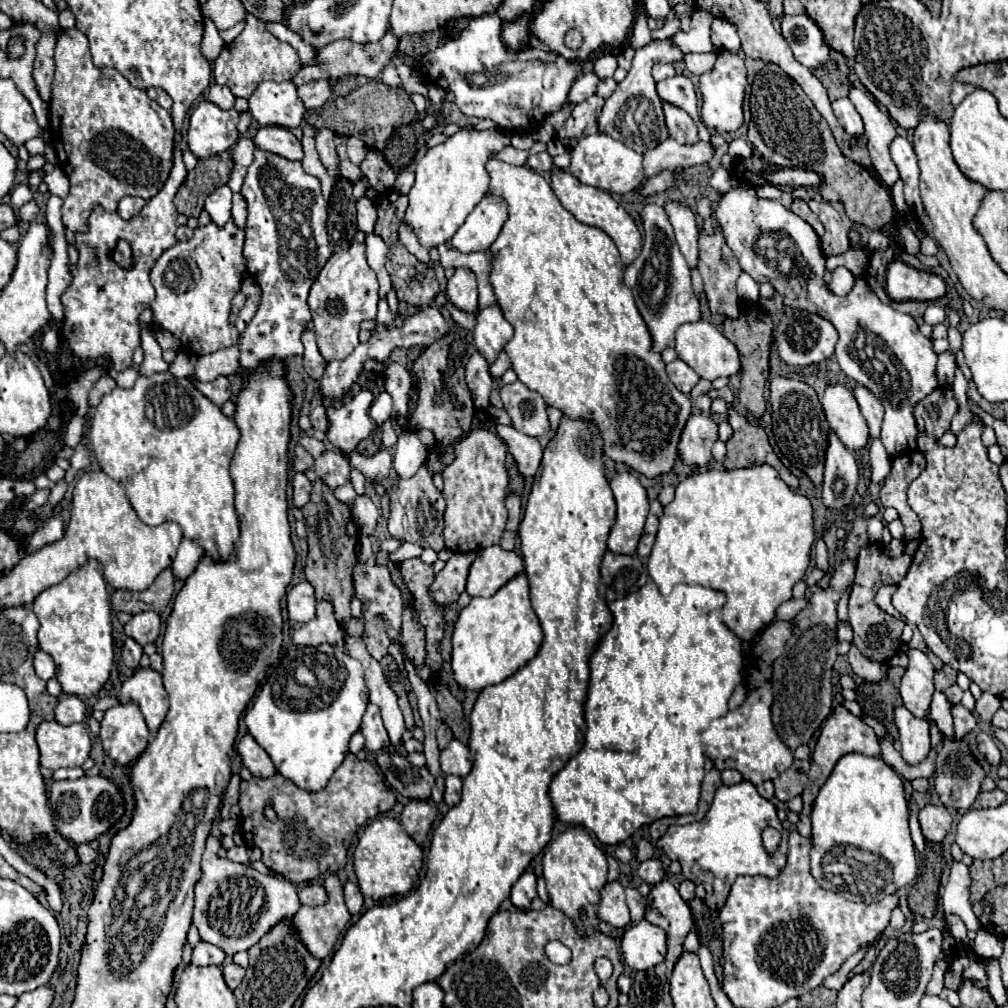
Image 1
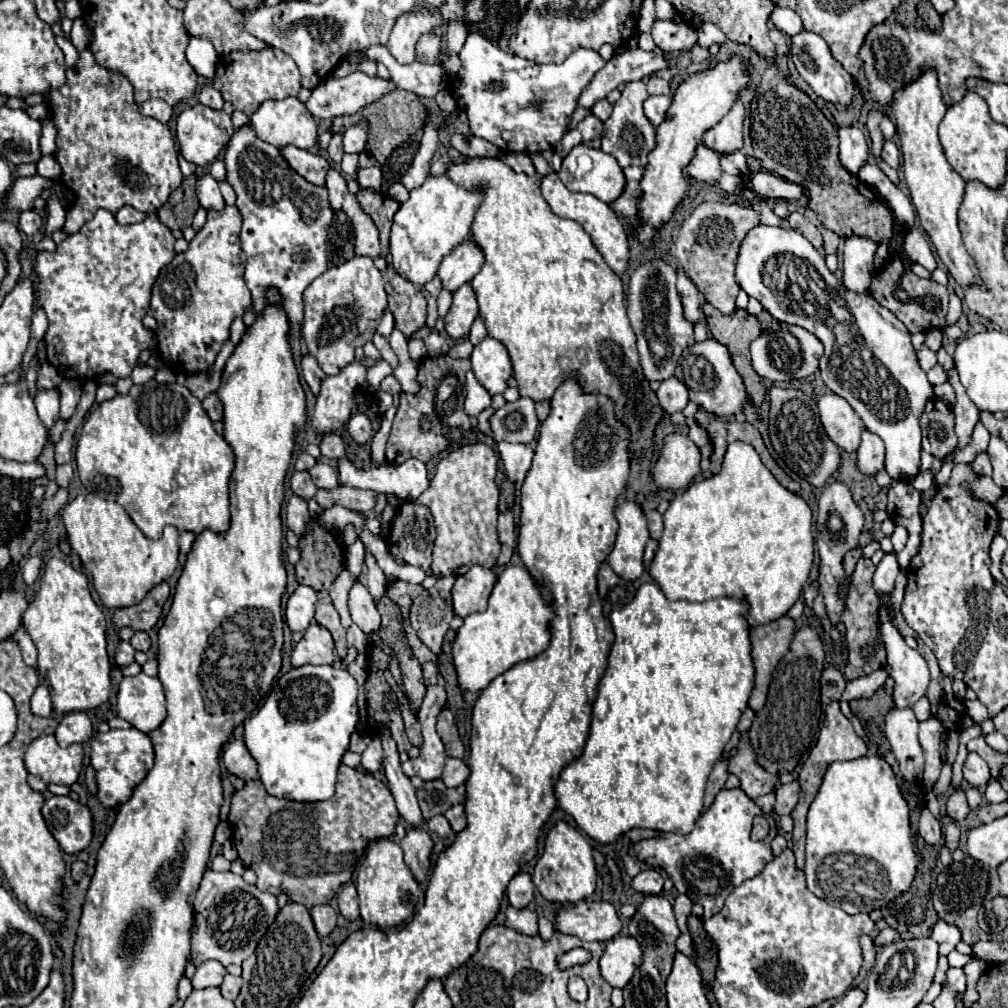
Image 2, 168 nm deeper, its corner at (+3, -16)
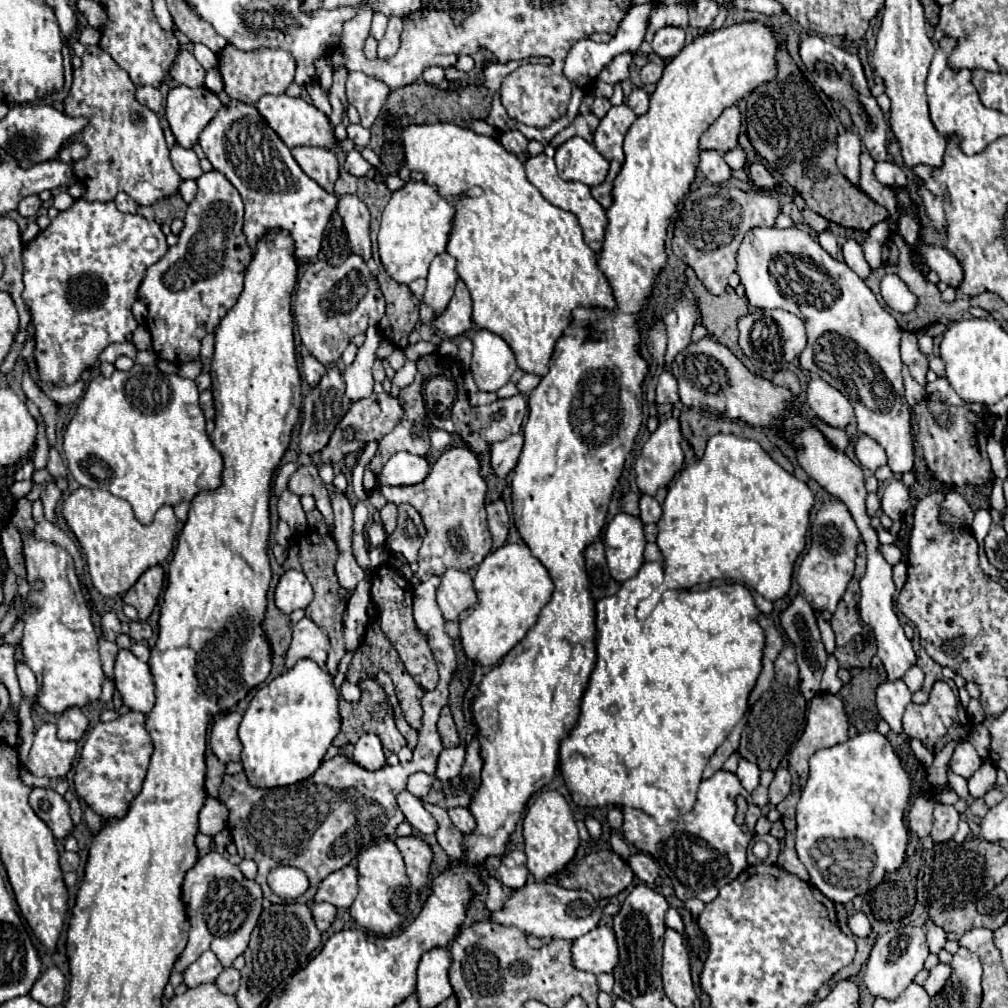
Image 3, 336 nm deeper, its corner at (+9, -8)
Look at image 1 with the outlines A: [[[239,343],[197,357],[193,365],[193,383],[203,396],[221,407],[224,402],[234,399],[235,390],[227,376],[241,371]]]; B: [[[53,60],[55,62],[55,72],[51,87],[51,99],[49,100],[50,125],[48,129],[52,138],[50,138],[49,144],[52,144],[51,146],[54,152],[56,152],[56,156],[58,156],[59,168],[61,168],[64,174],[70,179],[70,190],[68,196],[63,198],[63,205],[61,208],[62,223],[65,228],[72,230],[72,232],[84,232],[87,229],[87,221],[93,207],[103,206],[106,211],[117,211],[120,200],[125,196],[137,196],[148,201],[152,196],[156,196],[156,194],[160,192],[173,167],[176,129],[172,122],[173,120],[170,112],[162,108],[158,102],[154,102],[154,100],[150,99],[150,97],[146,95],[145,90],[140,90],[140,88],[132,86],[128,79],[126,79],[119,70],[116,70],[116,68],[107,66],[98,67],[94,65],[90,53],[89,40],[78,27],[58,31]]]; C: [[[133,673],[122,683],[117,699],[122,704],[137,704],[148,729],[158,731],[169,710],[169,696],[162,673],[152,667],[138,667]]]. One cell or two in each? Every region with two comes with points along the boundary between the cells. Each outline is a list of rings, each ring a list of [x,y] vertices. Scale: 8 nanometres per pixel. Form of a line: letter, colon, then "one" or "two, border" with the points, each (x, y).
A: two, border (226, 377), (218, 375), (207, 382), (193, 379)
B: one
C: one

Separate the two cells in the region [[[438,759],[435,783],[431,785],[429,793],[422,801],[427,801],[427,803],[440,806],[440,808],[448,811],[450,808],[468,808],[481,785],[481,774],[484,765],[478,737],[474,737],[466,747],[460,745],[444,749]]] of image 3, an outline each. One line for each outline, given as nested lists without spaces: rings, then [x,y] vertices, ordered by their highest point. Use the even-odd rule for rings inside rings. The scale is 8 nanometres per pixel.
[[[474,737],[466,746],[465,763],[460,774],[448,782],[435,779],[435,783],[431,785],[429,793],[422,801],[427,801],[427,803],[440,806],[448,811],[450,808],[468,808],[481,785],[483,765],[481,745],[478,737]]]
[[[454,746],[454,748],[446,748],[441,751],[437,768],[435,772],[436,779],[444,782],[451,781],[456,778],[462,771],[462,766],[465,763],[466,747]]]

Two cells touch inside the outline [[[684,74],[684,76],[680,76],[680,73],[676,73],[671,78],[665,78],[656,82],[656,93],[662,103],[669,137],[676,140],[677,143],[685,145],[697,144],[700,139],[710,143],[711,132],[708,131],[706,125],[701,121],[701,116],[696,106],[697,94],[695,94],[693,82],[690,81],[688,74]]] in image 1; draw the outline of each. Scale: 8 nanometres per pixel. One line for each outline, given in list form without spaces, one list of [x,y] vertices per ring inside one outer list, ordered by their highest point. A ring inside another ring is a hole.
[[[676,73],[671,78],[665,78],[664,80],[656,82],[656,93],[660,98],[661,103],[672,104],[681,108],[696,121],[696,125],[699,126],[699,138],[707,143],[711,142],[711,132],[699,115],[697,109],[695,89],[693,82],[690,81],[688,74],[684,73],[684,76],[680,76],[680,73]]]
[[[663,103],[662,107],[669,137],[685,145],[697,144],[700,141],[699,126],[689,114],[672,104]]]

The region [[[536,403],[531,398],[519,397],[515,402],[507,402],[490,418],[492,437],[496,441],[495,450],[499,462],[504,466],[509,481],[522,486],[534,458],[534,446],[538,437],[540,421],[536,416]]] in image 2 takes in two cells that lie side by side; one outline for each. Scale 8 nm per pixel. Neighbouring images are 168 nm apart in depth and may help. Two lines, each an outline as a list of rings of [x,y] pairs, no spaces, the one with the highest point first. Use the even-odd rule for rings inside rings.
[[[519,397],[495,411],[490,426],[496,443],[504,441],[533,446],[540,425],[535,405],[531,398]]]
[[[502,441],[496,443],[495,450],[509,481],[522,486],[533,463],[534,446]]]

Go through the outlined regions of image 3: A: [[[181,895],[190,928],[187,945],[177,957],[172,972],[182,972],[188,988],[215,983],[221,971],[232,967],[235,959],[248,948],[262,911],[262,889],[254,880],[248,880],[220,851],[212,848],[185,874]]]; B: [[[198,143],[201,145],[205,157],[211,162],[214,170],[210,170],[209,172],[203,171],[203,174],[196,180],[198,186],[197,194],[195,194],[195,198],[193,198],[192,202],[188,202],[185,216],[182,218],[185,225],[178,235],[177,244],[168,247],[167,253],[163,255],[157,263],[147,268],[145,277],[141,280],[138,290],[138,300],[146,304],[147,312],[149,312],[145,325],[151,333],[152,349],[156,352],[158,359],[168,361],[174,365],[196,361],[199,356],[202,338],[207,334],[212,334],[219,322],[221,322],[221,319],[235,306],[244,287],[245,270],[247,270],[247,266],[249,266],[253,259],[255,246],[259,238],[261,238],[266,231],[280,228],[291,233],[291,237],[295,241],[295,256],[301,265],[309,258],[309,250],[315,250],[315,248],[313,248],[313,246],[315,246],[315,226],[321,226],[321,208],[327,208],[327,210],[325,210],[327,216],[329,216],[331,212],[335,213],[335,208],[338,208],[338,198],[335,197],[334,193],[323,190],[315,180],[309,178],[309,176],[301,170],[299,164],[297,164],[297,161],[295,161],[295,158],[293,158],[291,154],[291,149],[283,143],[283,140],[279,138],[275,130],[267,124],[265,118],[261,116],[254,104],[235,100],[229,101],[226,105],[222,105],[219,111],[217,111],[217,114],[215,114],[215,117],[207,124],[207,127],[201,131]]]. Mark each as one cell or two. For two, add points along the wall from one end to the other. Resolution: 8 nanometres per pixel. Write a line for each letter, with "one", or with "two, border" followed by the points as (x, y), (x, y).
A: two, border (224, 967), (211, 951), (206, 950), (184, 972)
B: two, border (214, 169), (217, 169), (226, 177), (242, 200), (242, 231), (246, 242), (253, 251)

